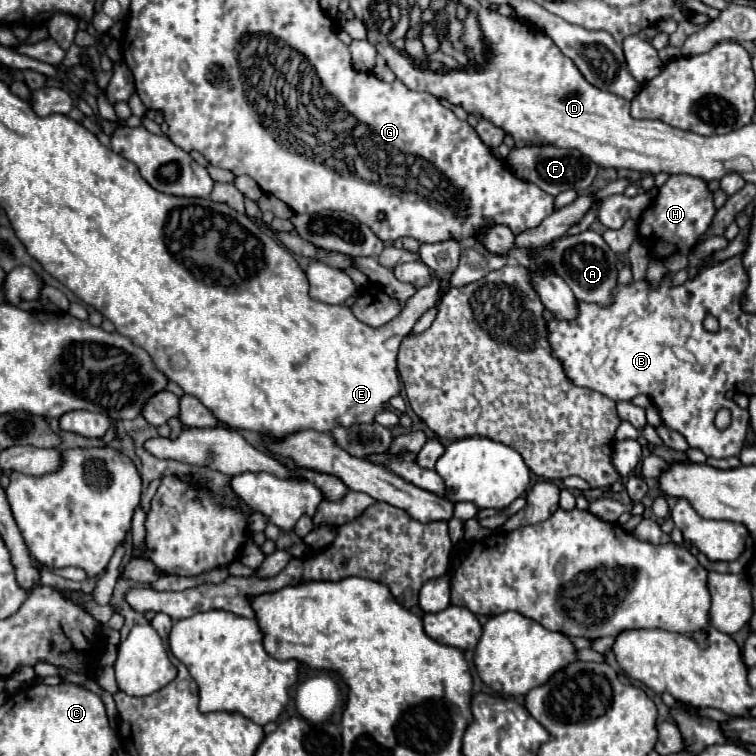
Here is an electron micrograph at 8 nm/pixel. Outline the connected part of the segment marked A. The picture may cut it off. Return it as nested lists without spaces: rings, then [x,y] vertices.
[[[589,229],[573,237],[561,237],[555,241],[555,247],[551,251],[543,253],[541,259],[549,259],[553,263],[555,271],[567,281],[577,299],[599,305],[611,303],[611,293],[617,285],[617,255],[609,249],[599,233]]]

